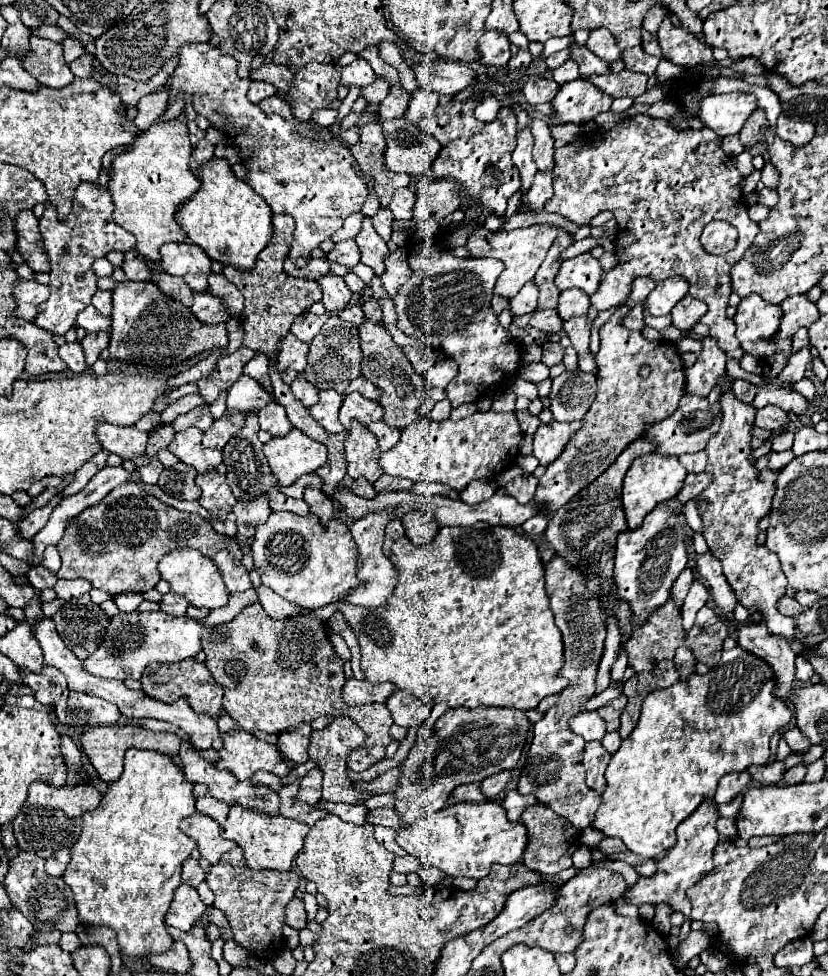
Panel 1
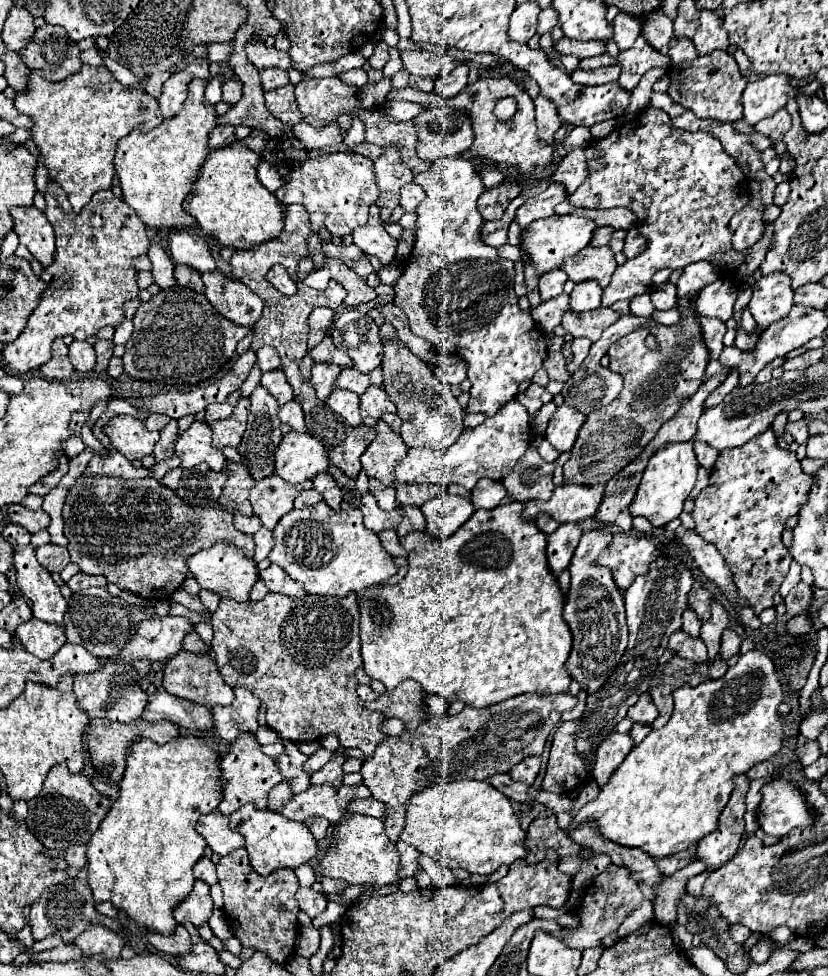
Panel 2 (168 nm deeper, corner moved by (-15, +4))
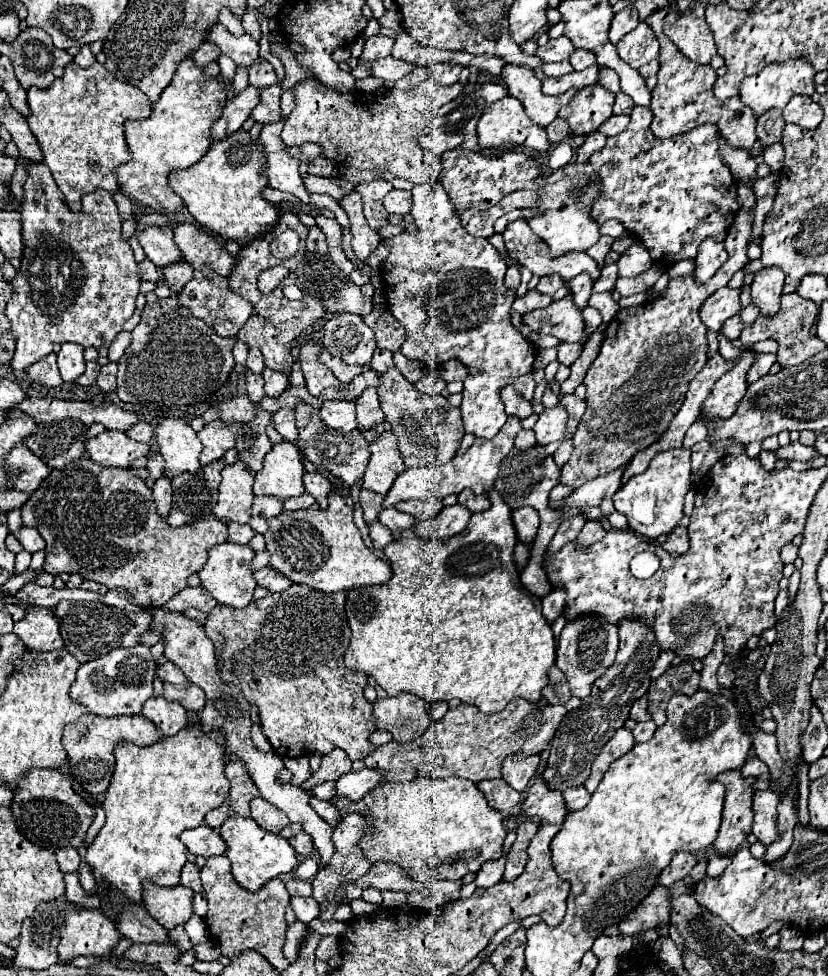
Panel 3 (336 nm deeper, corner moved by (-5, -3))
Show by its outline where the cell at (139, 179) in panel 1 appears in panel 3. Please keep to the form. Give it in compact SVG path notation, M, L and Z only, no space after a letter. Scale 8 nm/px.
M192 58L182 60L170 88L166 88L166 92L162 92L158 102L152 106L152 116L146 120L124 122L132 160L116 172L118 182L122 184L122 194L132 196L132 200L146 212L174 216L182 210L182 198L168 186L168 174L174 168L190 168L204 156L204 152L208 152L212 144L210 128L222 114L226 100L226 84L220 78L206 78L204 68L198 68Z

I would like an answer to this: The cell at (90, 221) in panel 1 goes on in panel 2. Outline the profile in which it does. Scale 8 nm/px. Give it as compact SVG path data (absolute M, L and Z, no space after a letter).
M50 183L44 215L56 231L56 261L40 275L48 283L40 305L28 317L24 331L16 341L6 343L2 351L2 369L8 375L22 375L42 367L50 359L50 345L56 337L72 335L88 339L104 325L116 327L122 317L122 303L138 295L132 257L148 253L150 239L142 221L110 189L92 195L92 201L78 213L72 213L66 193Z

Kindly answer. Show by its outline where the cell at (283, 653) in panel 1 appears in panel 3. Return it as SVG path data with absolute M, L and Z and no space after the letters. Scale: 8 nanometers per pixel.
M292 584L290 588L286 588L284 592L274 592L268 594L266 598L254 600L250 602L246 608L238 610L238 608L230 608L230 606L214 606L212 612L206 618L206 634L208 638L216 644L216 656L218 656L218 670L224 682L230 682L234 686L238 686L242 690L242 694L246 696L246 700L250 704L256 704L260 710L260 724L262 724L262 732L264 736L270 740L272 750L282 756L282 758L298 758L298 756L310 756L310 754L328 754L334 748L342 748L350 760L364 760L368 754L374 752L374 746L370 744L368 736L376 730L376 720L374 720L374 712L372 712L372 704L364 698L364 688L366 688L366 674L358 674L350 668L344 666L344 650L348 648L350 642L350 628L348 628L348 620L346 620L346 612L344 612L344 600L346 600L346 592L334 592L334 594L326 594L326 592L318 592L306 584Z

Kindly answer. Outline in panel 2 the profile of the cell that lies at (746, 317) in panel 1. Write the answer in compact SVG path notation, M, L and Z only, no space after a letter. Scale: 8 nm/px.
M772 273L752 285L752 301L748 309L762 329L784 319L792 307L792 287L786 273Z

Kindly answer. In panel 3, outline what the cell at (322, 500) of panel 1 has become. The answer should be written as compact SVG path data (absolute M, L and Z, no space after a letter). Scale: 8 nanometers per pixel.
M320 472L304 474L304 488L308 494L312 494L318 502L320 508L328 508L328 492L330 492L330 482L326 476Z

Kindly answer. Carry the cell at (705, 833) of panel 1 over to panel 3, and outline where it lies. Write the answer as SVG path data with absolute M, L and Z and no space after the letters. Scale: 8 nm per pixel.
M732 770L716 776L716 780L724 784L726 796L724 796L722 826L714 842L714 850L732 856L746 842L746 836L752 832L754 778L744 778L740 770Z

